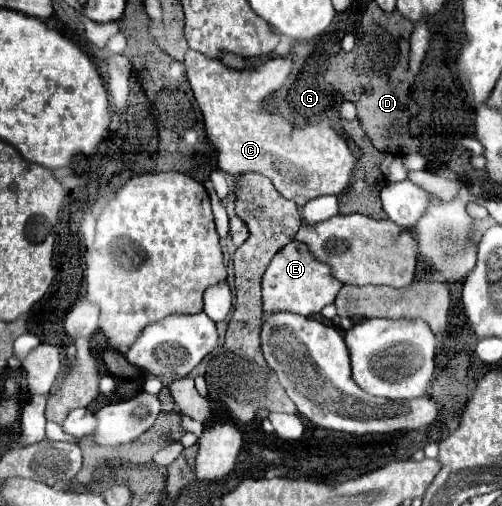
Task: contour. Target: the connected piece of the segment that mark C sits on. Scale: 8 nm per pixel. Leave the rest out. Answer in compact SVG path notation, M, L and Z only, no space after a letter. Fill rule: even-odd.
M188 50L184 64L194 98L204 114L206 136L218 150L220 170L228 174L258 172L300 208L316 196L340 194L348 186L356 160L342 136L328 124L292 128L280 114L262 110L262 100L286 82L292 70L288 58L272 58L258 70L232 70L214 58Z

